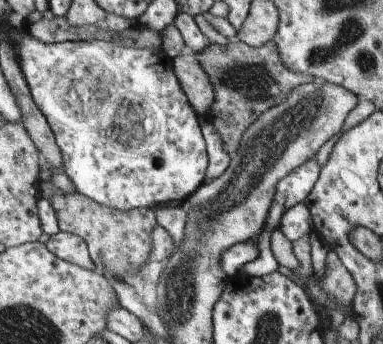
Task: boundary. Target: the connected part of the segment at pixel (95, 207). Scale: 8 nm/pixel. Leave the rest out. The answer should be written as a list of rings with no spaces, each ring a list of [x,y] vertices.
[[[53,194],[51,204],[55,209],[60,231],[77,235],[88,246],[95,270],[126,282],[123,275],[137,274],[149,262],[152,247],[152,229],[157,225],[152,208],[115,210],[91,198],[77,194]]]

